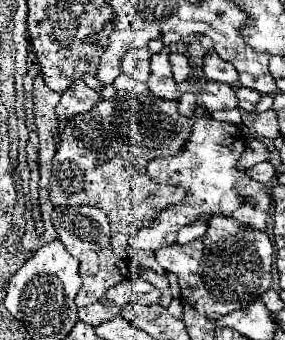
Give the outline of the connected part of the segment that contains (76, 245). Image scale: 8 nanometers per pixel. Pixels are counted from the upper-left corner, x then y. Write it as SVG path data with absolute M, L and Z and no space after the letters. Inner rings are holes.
M55 207L51 213L53 227L57 231L57 239L63 243L65 251L79 259L79 275L83 285L75 297L77 307L85 307L97 301L97 253L109 253L111 231L107 215L97 207Z

